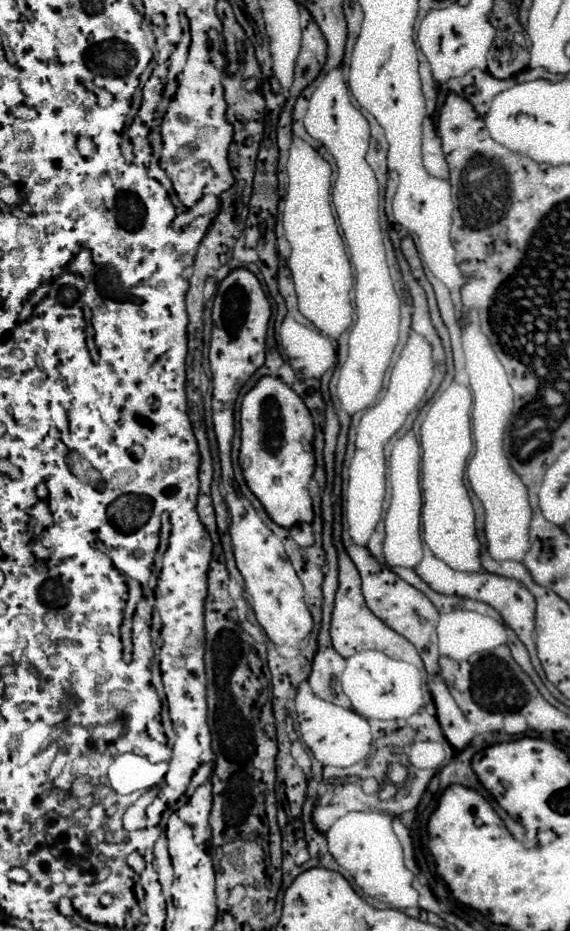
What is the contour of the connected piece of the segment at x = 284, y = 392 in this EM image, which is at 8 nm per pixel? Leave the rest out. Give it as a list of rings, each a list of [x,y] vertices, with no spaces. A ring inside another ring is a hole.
[[[264,375],[254,385],[254,389],[250,389],[242,399],[240,427],[242,427],[240,467],[244,471],[244,479],[250,487],[250,491],[264,505],[270,519],[286,529],[292,525],[310,523],[314,517],[312,501],[310,501],[310,493],[308,493],[308,483],[310,483],[312,473],[314,473],[314,451],[312,451],[314,423],[312,423],[310,411],[306,409],[304,401],[282,379]]]

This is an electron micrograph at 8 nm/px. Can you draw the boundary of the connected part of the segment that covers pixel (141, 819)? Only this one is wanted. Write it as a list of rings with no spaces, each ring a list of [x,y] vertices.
[[[124,813],[123,826],[125,830],[139,830],[146,827],[146,813]]]

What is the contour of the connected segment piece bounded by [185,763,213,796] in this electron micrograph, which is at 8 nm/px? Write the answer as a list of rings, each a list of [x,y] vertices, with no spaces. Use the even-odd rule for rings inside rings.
[[[207,763],[199,767],[199,769],[194,773],[185,795],[191,796],[194,791],[202,785],[205,781],[209,780],[213,774],[213,764]]]

